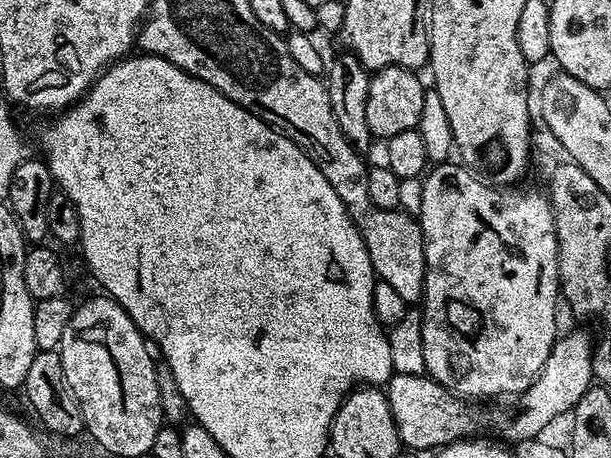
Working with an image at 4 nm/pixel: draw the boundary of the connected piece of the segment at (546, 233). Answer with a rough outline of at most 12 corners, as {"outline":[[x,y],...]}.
{"outline":[[424,175],[425,374],[519,396],[557,330],[548,193]]}

